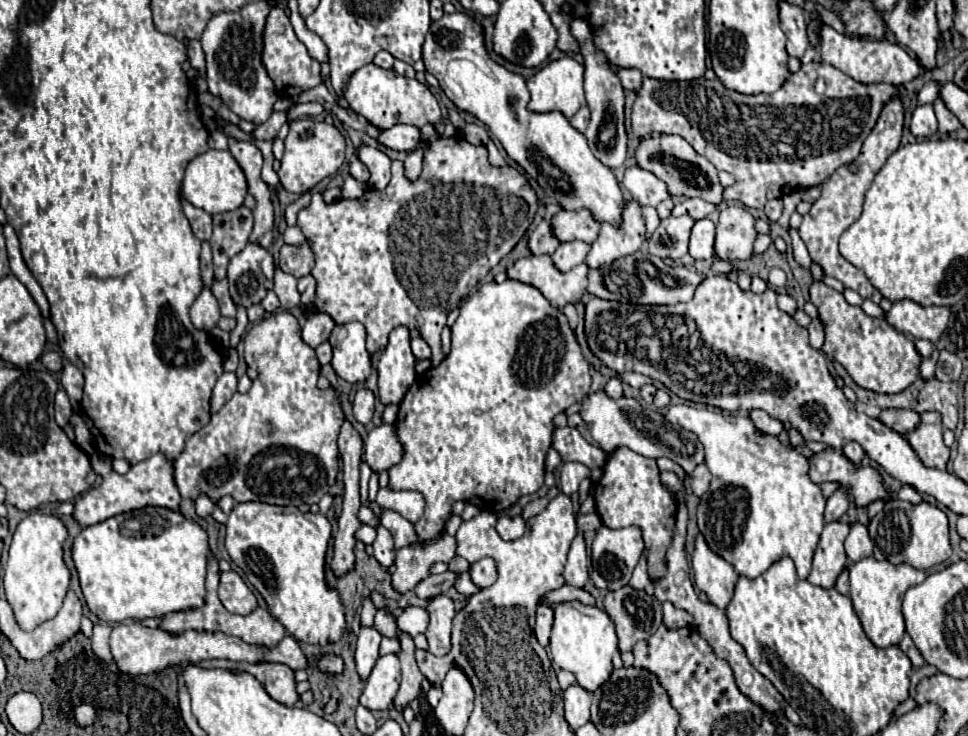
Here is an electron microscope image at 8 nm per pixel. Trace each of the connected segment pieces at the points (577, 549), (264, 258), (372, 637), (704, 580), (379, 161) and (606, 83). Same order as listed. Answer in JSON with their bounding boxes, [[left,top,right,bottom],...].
[[564,533,588,587],[228,243,274,307],[356,625,382,679],[692,533,738,609],[360,147,390,191],[570,15,626,167]]

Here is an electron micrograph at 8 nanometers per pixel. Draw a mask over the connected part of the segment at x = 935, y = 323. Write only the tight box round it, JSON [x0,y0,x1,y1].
[886,299,950,343]

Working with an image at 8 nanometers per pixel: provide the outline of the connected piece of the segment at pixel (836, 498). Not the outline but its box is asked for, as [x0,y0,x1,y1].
[824,489,850,521]

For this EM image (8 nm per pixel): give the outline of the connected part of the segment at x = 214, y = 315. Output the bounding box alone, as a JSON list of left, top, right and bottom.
[190,289,220,333]

